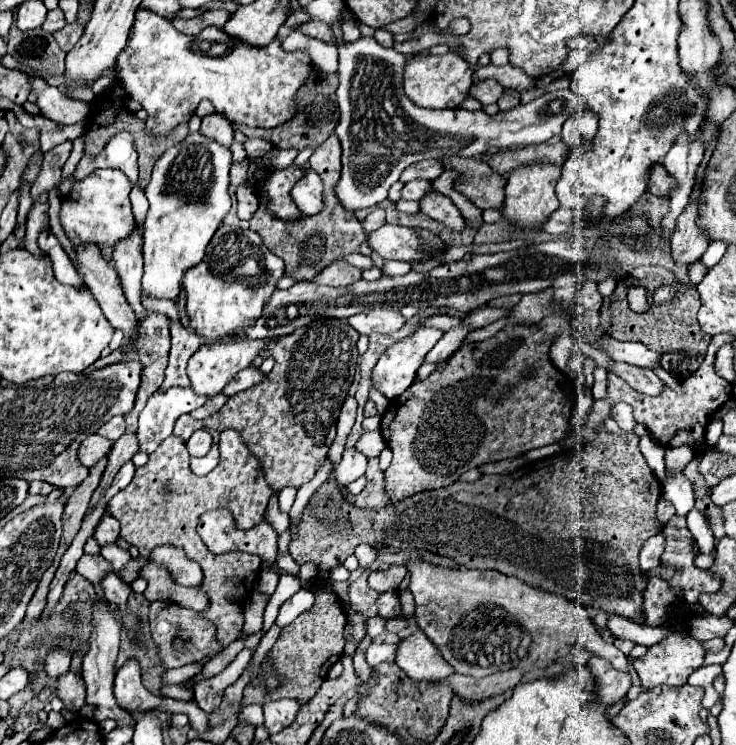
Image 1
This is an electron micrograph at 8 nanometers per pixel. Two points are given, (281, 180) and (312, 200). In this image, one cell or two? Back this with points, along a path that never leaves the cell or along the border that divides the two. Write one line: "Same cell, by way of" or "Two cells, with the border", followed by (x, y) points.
Two cells, with the border (301, 214), (301, 211), (295, 206), (290, 193), (294, 185), (305, 175), (306, 168)

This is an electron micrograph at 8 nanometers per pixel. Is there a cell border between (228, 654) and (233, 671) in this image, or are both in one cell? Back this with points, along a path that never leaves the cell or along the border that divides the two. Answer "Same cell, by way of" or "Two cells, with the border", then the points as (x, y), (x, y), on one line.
Two cells, with the border (192, 683), (215, 677), (238, 656), (238, 653), (242, 652), (242, 649), (245, 649)

